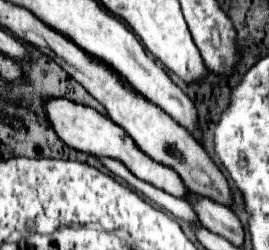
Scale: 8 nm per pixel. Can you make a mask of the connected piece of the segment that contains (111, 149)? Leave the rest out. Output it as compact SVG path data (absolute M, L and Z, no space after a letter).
M45 98L45 104L43 104L43 110L47 114L47 120L51 124L51 128L57 132L57 136L73 150L79 150L79 152L85 152L89 156L95 156L95 158L115 158L115 160L121 160L137 178L173 194L173 196L179 196L183 198L185 196L185 184L181 182L179 174L175 174L171 168L151 160L147 154L143 154L135 144L133 140L127 136L127 132L117 126L111 118L99 114L97 110L93 108L87 108L87 106L81 106L81 104L75 104L67 98Z

